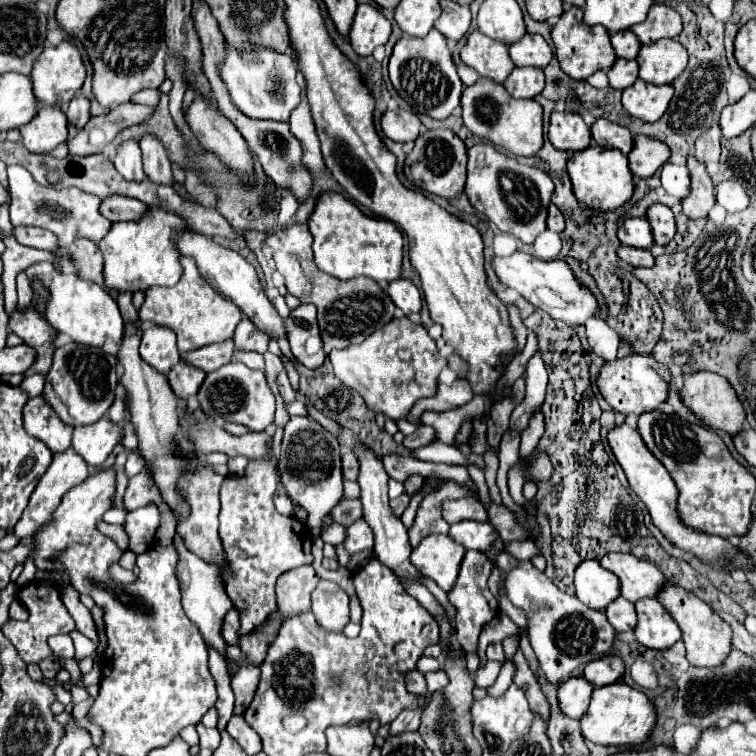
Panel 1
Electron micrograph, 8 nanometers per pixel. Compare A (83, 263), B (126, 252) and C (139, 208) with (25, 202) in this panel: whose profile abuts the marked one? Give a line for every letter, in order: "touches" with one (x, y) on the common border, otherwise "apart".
A: touches (82, 238)
B: touches (106, 233)
C: touches (103, 214)

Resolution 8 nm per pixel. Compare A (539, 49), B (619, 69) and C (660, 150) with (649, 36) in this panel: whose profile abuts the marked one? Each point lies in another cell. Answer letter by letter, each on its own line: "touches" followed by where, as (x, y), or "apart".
A: apart
B: apart
C: apart

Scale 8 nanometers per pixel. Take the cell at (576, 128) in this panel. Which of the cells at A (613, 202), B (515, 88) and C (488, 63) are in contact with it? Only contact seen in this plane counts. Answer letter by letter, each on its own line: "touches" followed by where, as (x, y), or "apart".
A: touches (582, 149)
B: apart
C: apart

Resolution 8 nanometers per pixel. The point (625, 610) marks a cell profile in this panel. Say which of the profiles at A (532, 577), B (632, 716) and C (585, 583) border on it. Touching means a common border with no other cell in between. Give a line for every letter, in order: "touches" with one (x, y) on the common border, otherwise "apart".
A: touches (609, 622)
B: apart
C: touches (612, 601)

